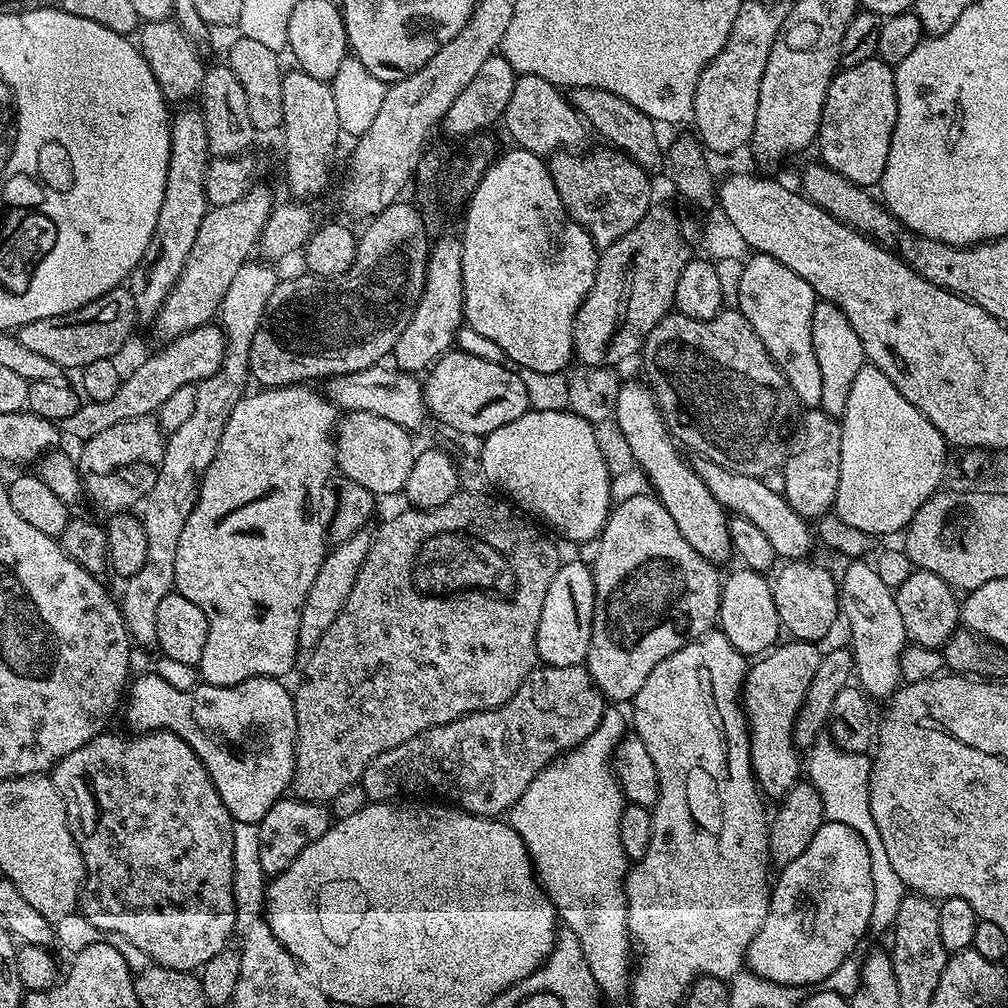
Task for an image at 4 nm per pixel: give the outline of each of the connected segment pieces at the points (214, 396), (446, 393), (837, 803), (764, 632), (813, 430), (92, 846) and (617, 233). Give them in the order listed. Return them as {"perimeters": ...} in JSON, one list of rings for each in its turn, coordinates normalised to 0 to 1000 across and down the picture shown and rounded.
{"perimeters":[[[[262,260],[257,261],[241,262],[236,272],[232,272],[232,280],[228,280],[227,286],[224,287],[224,296],[220,296],[216,311],[216,322],[222,329],[222,354],[218,366],[208,371],[208,375],[193,382],[192,407],[189,408],[188,415],[166,434],[157,474],[141,497],[145,556],[141,558],[141,563],[135,569],[122,576],[123,588],[117,591],[117,598],[123,620],[127,622],[128,632],[143,645],[154,640],[157,600],[161,598],[161,593],[165,593],[167,587],[172,586],[175,577],[173,554],[177,534],[181,534],[181,522],[185,522],[185,514],[194,501],[198,474],[216,446],[220,427],[232,403],[244,392],[245,385],[242,384],[248,381],[248,339],[252,339],[252,327],[256,327],[260,319],[264,300],[276,277],[276,271],[270,267],[273,265]]],[[[452,348],[441,349],[424,366],[425,378],[422,376],[419,381],[424,408],[428,412],[430,409],[442,424],[460,433],[479,435],[494,427],[494,423],[518,415],[518,411],[526,407],[522,385],[514,368],[500,359],[474,355],[471,349]]],[[[814,728],[805,740],[805,752],[800,756],[800,770],[815,792],[817,811],[820,814],[835,815],[843,819],[859,835],[863,845],[864,870],[867,878],[867,903],[864,905],[862,924],[868,928],[880,926],[889,916],[891,902],[897,894],[899,882],[880,850],[879,839],[867,817],[863,805],[862,766],[864,753],[858,748],[841,747],[830,743],[824,729]]],[[[735,563],[726,572],[717,576],[714,585],[714,609],[712,612],[713,626],[739,649],[757,649],[775,634],[776,620],[772,613],[772,605],[768,601],[766,580],[753,567]]],[[[814,404],[803,405],[797,411],[798,418],[795,421],[793,418],[792,421],[794,438],[790,440],[790,448],[781,449],[776,465],[776,487],[782,495],[782,501],[792,511],[799,514],[813,514],[824,509],[829,498],[833,465],[833,417]]],[[[111,724],[94,730],[85,740],[77,740],[65,752],[57,756],[50,772],[62,792],[67,805],[67,820],[83,852],[83,880],[79,882],[77,904],[84,909],[100,927],[119,929],[123,933],[133,935],[137,942],[147,947],[152,957],[169,962],[181,962],[193,965],[202,959],[212,946],[227,939],[230,925],[235,924],[234,900],[232,899],[232,823],[231,812],[224,804],[220,792],[216,792],[216,784],[204,764],[204,760],[192,748],[192,744],[177,728],[172,726],[144,726],[142,728],[126,728],[114,730]]],[[[596,145],[592,151],[583,151],[580,155],[571,153],[552,153],[547,156],[546,170],[550,177],[550,185],[560,201],[560,207],[571,222],[578,222],[583,235],[592,244],[602,244],[617,236],[642,212],[645,205],[643,199],[644,172],[637,164],[633,164],[620,152],[606,145]]]]}

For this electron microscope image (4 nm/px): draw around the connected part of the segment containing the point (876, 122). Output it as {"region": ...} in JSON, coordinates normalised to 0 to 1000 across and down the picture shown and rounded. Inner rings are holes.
{"region":[[[866,58],[830,70],[819,93],[812,136],[813,158],[818,167],[854,185],[872,184],[877,175],[885,133],[891,117],[886,64]]]}

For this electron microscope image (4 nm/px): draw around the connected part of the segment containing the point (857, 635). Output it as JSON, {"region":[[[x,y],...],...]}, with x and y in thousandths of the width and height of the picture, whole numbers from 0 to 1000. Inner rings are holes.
{"region":[[[845,558],[837,567],[837,575],[832,576],[832,593],[836,614],[841,614],[841,623],[845,626],[845,654],[847,671],[852,682],[862,691],[884,691],[894,682],[893,650],[902,638],[899,625],[895,621],[895,609],[891,609],[891,597],[886,584],[871,573],[868,563],[861,558]]]}

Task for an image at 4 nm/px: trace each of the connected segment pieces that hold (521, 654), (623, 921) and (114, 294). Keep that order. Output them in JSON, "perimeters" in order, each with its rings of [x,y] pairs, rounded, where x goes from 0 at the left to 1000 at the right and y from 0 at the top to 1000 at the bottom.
{"perimeters":[[[[457,486],[434,504],[406,503],[405,508],[397,508],[394,512],[387,513],[374,526],[373,532],[371,528],[363,554],[355,565],[355,573],[351,573],[351,581],[347,581],[347,593],[343,593],[339,605],[335,605],[335,613],[327,617],[327,625],[323,625],[313,642],[309,644],[307,651],[310,652],[302,663],[302,672],[299,673],[298,680],[292,683],[294,759],[288,786],[293,793],[329,795],[337,784],[348,778],[356,778],[357,769],[368,754],[375,752],[375,748],[391,740],[399,740],[399,736],[411,732],[424,722],[430,722],[432,718],[450,716],[467,706],[481,706],[487,702],[498,701],[511,688],[514,681],[518,681],[528,664],[533,662],[534,617],[538,601],[542,597],[542,589],[546,585],[546,577],[550,569],[554,569],[558,553],[555,546],[531,524],[531,519],[525,518],[507,499],[504,500],[495,500],[488,492],[475,492],[472,488]]],[[[600,705],[589,728],[585,728],[585,732],[581,732],[573,741],[546,755],[532,769],[518,792],[514,792],[514,796],[510,796],[510,800],[502,807],[503,817],[516,828],[522,843],[528,848],[532,872],[540,880],[540,886],[547,891],[553,910],[575,932],[585,963],[597,988],[604,993],[624,983],[627,944],[629,948],[629,934],[623,927],[623,896],[619,886],[625,854],[615,830],[617,804],[621,795],[611,774],[611,767],[607,765],[611,737],[621,728],[619,714],[621,718],[621,710],[615,706]]],[[[123,284],[110,286],[77,308],[58,312],[54,315],[38,315],[34,319],[26,319],[18,329],[22,343],[34,347],[34,351],[42,351],[42,355],[50,355],[50,359],[62,367],[78,367],[89,359],[118,354],[118,349],[122,347],[131,329],[131,323],[137,319],[134,293],[125,287]]]]}

